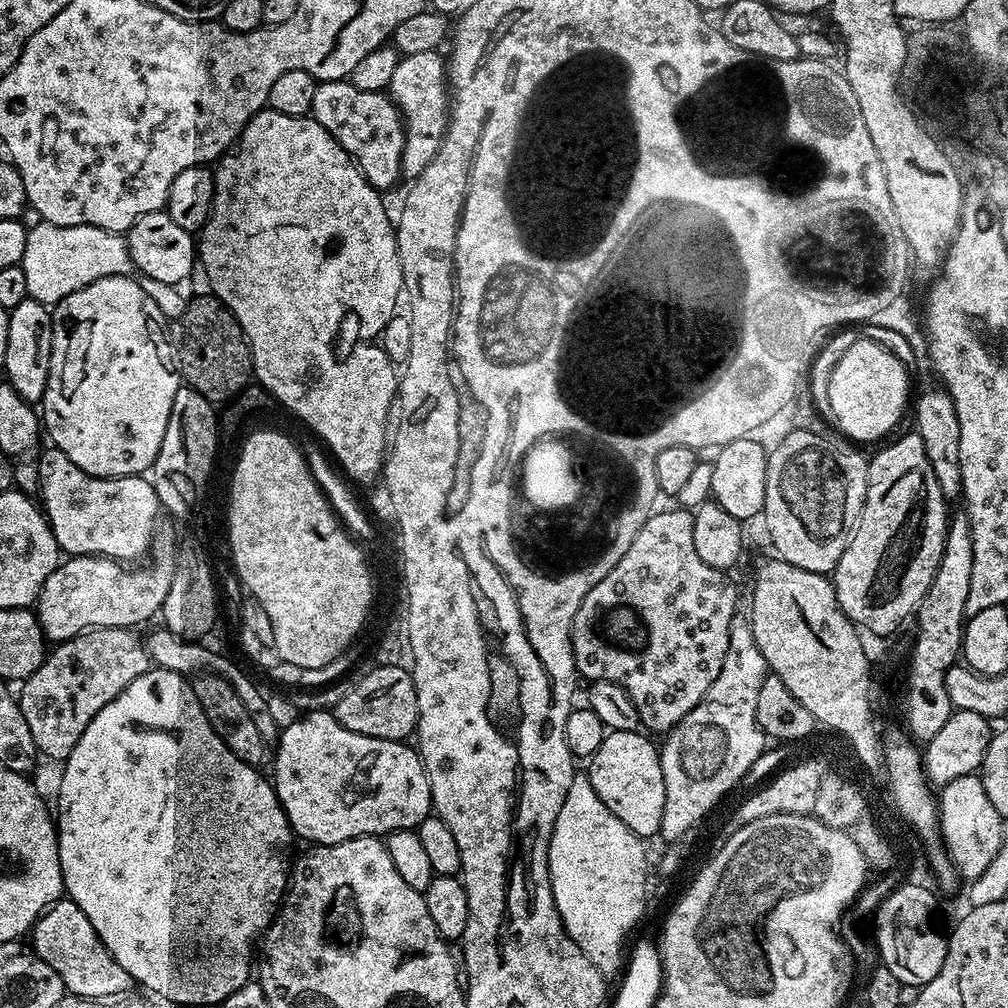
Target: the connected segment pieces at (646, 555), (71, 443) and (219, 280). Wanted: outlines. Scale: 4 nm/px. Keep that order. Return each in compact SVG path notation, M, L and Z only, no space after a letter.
M679 506L671 507L665 512L653 511L652 515L635 529L634 542L630 542L630 550L626 550L626 554L622 554L622 558L618 558L618 566L614 566L614 570L610 570L610 574L606 574L606 578L602 578L602 582L598 582L592 587L586 594L586 598L582 598L582 602L578 606L578 614L574 614L574 626L572 627L572 650L579 675L588 682L605 680L622 686L626 690L626 694L630 694L630 698L638 710L641 725L649 733L660 732L659 734L667 734L682 717L690 714L690 710L694 710L694 706L700 704L706 690L710 690L710 686L714 686L714 678L718 678L718 674L722 670L722 662L726 658L726 650L730 646L732 619L738 614L736 588L728 581L729 573L709 566L707 562L702 562L702 557L698 555L698 550L694 546L692 512Z
M131 275L127 276L111 276L110 278L98 278L98 282L90 282L90 286L82 286L82 290L74 290L74 294L66 294L66 298L62 298L51 309L52 313L52 349L50 350L50 374L48 375L48 389L44 391L42 401L42 428L48 436L51 443L58 450L62 450L62 454L66 454L66 458L70 458L70 462L74 462L74 466L78 466L78 470L86 470L86 474L91 476L139 476L147 473L151 469L154 458L158 458L158 450L162 446L162 438L166 438L166 422L170 422L170 406L174 406L174 394L178 394L178 390L182 386L182 364L178 359L178 348L168 341L168 332L164 329L166 325L166 317L162 314L162 310L158 310L158 306L154 302L154 298L150 298L150 294L146 294L146 290L142 290L140 280Z
M265 106L258 114L254 114L250 118L248 125L240 131L240 138L220 157L214 168L216 185L214 186L214 198L212 199L212 212L208 215L208 221L204 223L204 227L198 232L198 264L202 269L204 267L204 276L208 279L211 295L228 307L234 314L234 318L238 322L238 326L244 332L244 337L248 340L248 349L252 351L252 371L258 384L272 396L273 401L277 405L281 404L284 408L289 408L298 419L304 424L309 424L322 441L323 447L334 457L335 463L349 477L353 476L356 480L361 480L362 483L368 484L372 479L379 477L384 470L384 462L386 453L390 447L390 428L388 432L388 411L393 411L394 401L398 396L398 375L396 376L396 368L392 365L392 360L375 344L374 341L379 338L384 332L384 327L392 320L392 315L396 312L396 303L402 300L402 289L404 288L404 275L402 274L402 262L398 254L398 246L396 245L396 230L394 227L393 217L388 217L388 212L384 209L384 200L381 193L365 178L362 170L352 161L352 156L346 154L346 150L342 150L342 146L338 146L336 139L328 133L316 120L312 119L311 115L307 116L291 116L290 114L278 114L278 110Z

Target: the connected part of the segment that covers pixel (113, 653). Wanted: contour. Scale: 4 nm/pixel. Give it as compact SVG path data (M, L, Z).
M87 628L74 638L59 641L41 660L38 670L19 685L20 709L41 757L67 760L94 714L148 671L148 649L138 633L131 628Z

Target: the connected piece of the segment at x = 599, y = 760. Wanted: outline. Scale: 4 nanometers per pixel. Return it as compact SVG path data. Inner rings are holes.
M643 731L614 732L605 735L602 746L591 756L586 774L602 802L610 806L635 836L656 836L662 826L662 810L666 806L666 782L662 778L660 749L647 740Z

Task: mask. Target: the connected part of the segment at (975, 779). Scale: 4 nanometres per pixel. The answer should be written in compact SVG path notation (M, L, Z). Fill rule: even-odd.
M979 775L963 776L943 785L938 792L938 807L942 847L957 873L968 882L986 874L986 866L994 862L994 854L1002 846L1002 826L1006 821L994 810L990 798L986 798L986 786L982 786Z

